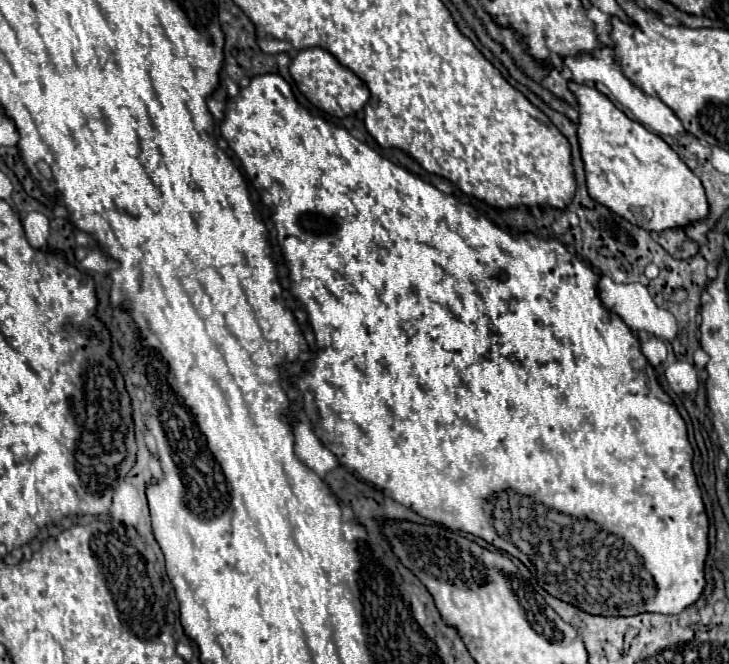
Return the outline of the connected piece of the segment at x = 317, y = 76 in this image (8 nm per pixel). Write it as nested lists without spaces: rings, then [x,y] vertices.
[[[311,47],[305,51],[299,51],[289,67],[289,73],[293,77],[293,81],[297,83],[299,91],[319,109],[323,109],[329,115],[335,117],[347,117],[359,109],[363,109],[363,105],[369,99],[369,89],[367,85],[347,67],[343,67],[329,51],[319,49],[319,47]]]

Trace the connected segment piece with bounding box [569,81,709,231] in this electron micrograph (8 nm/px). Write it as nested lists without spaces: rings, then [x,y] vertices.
[[[569,81],[569,91],[577,99],[577,107],[579,107],[577,139],[581,147],[581,159],[585,163],[587,191],[595,203],[605,205],[609,211],[617,213],[619,217],[647,231],[683,227],[691,221],[707,217],[709,205],[707,205],[707,197],[705,197],[701,181],[693,175],[693,171],[679,159],[679,155],[659,135],[645,129],[639,121],[629,119],[603,93],[599,93],[593,87]]]

